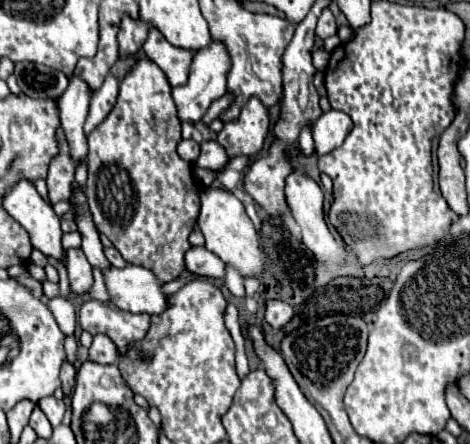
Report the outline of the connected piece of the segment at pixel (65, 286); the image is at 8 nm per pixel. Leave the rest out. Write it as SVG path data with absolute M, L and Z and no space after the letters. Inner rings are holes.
M49 257L49 264L52 264L58 271L59 274L59 287L60 287L60 295L64 298L69 298L69 294L71 294L70 286L69 286L69 278L66 266L60 263L58 260Z

